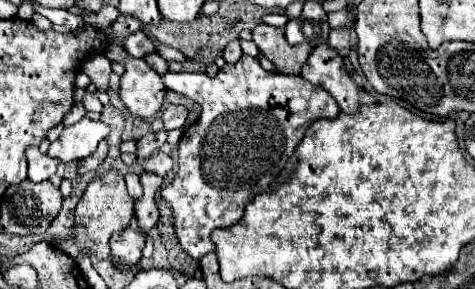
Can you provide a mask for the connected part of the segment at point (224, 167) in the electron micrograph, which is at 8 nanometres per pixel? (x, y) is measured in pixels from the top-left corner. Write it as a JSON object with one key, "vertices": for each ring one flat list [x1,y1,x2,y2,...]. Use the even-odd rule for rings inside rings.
{"vertices":[[243,54,241,60,235,64,225,64,213,78,203,72,167,72,163,76,163,82,169,90,191,98,201,106,199,120,181,136,177,160,179,170,173,182,161,190,161,196,173,208,175,232,183,250,193,258,203,258,205,254,215,250,209,238,211,232,215,228,233,226,243,216,243,210,253,200,253,196,265,192,271,186,271,182,283,170,287,158,293,154,295,146,303,138,303,130,307,130,303,126,309,126,319,118,335,118,339,114,339,106,327,90,307,82,301,76,267,72,255,58,247,54]]}

